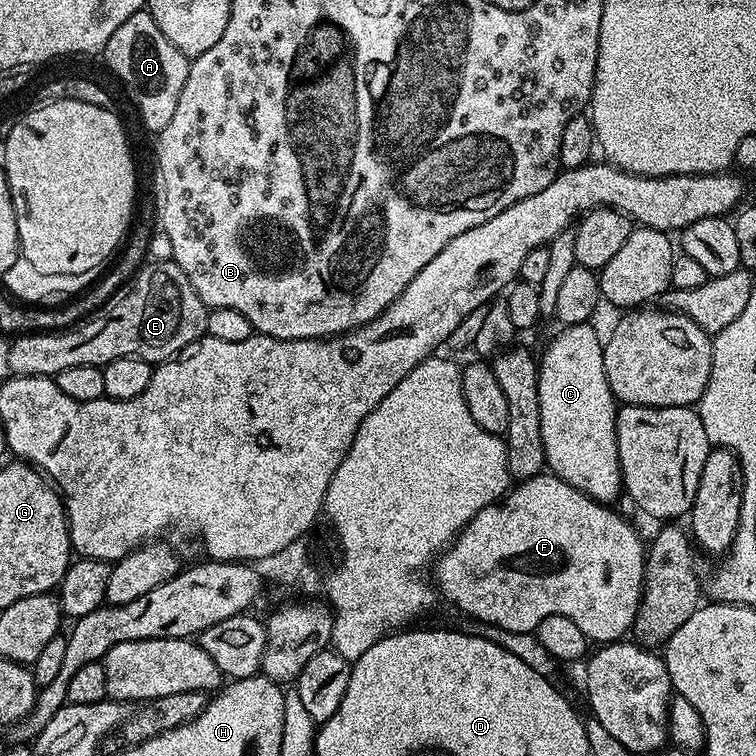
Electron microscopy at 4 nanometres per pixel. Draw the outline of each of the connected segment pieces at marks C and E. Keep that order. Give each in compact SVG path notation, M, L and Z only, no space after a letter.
M591 323L570 324L561 327L560 333L553 338L548 344L548 349L541 355L538 360L538 406L542 414L542 446L544 447L544 463L547 471L551 475L557 476L559 480L566 481L570 486L582 490L593 500L601 502L612 502L616 495L621 495L622 481L620 478L620 463L618 462L618 442L616 441L616 414L618 411L618 401L613 396L610 386L606 382L606 370L604 369L604 344L602 336L592 329Z
M165 258L157 264L148 262L141 266L135 276L126 281L97 312L93 312L73 328L66 328L62 332L33 332L17 335L13 339L16 341L13 342L12 349L8 352L9 373L12 376L55 378L62 370L70 370L70 366L90 366L91 364L103 366L114 358L141 356L149 362L170 360L205 335L208 309L208 305L202 302L202 298L198 298L194 286L190 286L190 278L186 278L186 274L182 274L182 270L171 259Z

